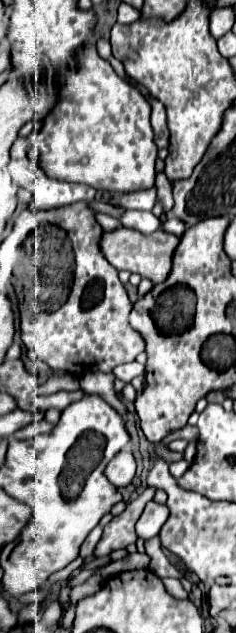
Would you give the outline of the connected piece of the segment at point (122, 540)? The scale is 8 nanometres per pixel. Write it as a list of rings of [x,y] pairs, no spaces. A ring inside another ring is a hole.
[[[148,486],[137,499],[127,503],[127,509],[119,517],[111,519],[111,523],[103,529],[103,535],[101,535],[95,551],[93,551],[95,557],[109,555],[115,549],[125,549],[127,545],[131,545],[131,543],[137,541],[135,523],[137,523],[141,516],[145,503],[153,499],[155,491],[155,487]]]

